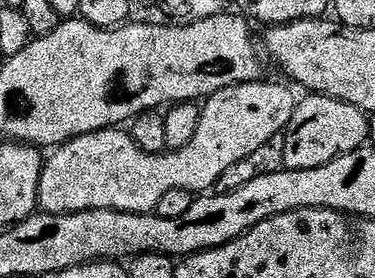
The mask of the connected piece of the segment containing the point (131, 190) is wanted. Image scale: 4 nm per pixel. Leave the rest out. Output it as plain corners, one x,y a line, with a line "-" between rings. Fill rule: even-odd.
261,79
250,84
233,84
207,96
201,105
195,137
178,152
151,154
140,150
129,131
121,127
89,132
67,144
59,144
45,157
42,166
38,208
51,216
94,210
150,214
168,190
202,194
213,189
224,170
281,137
290,125
296,96
285,88
285,83
266,83

